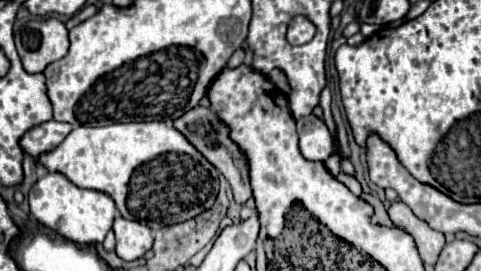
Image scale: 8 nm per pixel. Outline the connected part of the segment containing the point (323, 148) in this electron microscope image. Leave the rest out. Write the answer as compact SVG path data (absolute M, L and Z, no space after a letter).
M313 113L309 117L301 117L297 119L297 131L299 131L299 149L305 159L325 161L333 153L333 139L323 119L315 117Z

